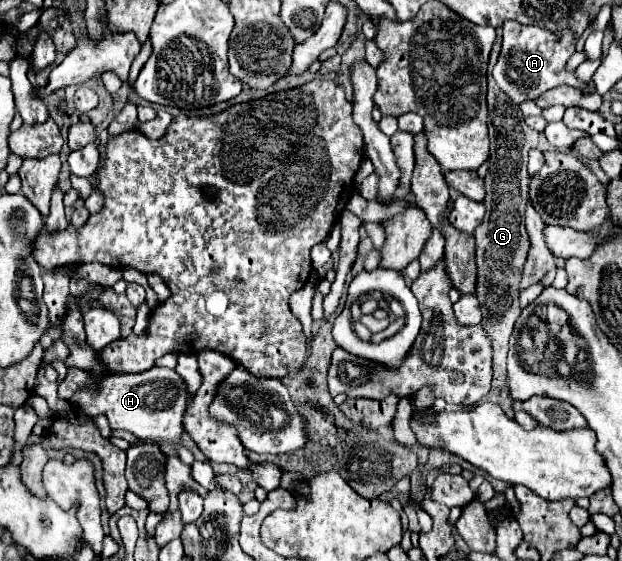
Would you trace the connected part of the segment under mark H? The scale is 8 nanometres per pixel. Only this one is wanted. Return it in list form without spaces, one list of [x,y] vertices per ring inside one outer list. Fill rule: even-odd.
[[[150,368],[142,374],[106,374],[98,390],[78,390],[70,404],[86,416],[106,414],[110,428],[124,428],[142,440],[180,440],[184,430],[182,416],[188,406],[184,380],[170,368]]]

